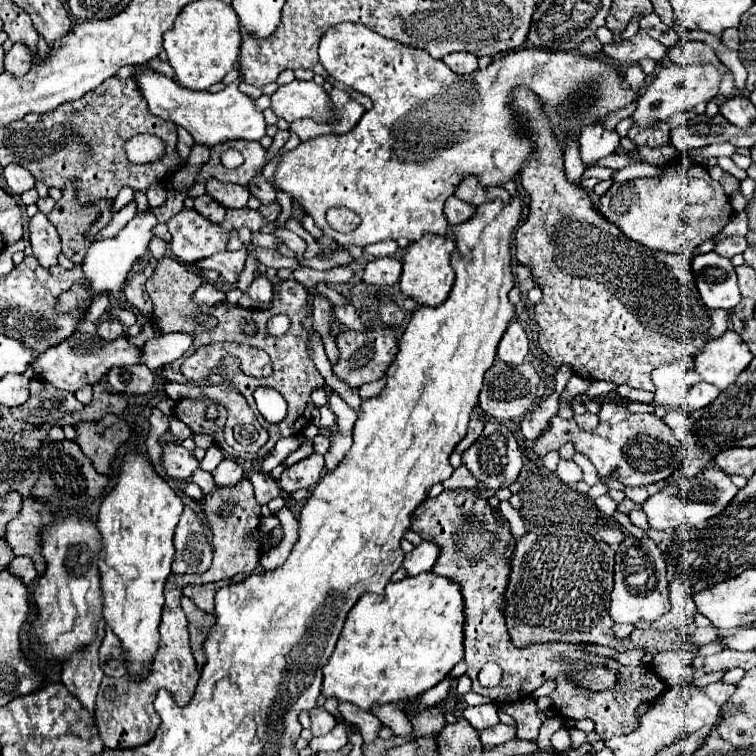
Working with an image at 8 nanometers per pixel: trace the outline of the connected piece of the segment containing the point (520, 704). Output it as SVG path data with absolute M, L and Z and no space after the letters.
M531 697L515 701L515 703L505 703L501 705L501 711L511 715L517 723L517 739L537 739L539 727L543 723L543 717L537 711L537 705Z

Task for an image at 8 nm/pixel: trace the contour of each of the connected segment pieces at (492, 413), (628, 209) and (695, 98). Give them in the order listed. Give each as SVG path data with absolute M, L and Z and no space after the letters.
M497 359L495 365L485 373L485 381L479 393L479 407L483 409L483 413L495 419L505 419L505 421L515 419L515 417L519 419L521 415L525 415L525 411L533 407L533 403L541 401L543 393L545 393L545 385L535 373L533 365L523 363L517 367L509 367Z
M679 161L675 165L661 167L659 177L633 179L627 183L613 183L611 189L601 197L599 211L615 223L629 239L657 251L665 253L681 253L689 255L697 245L705 239L719 233L733 215L733 207L729 197L725 195L721 183L717 183L717 195L703 205L687 205L681 201L683 181L691 181L693 177L701 177L705 181L713 181L703 165L685 165Z
M669 65L669 67L661 67L655 81L639 97L637 109L633 113L635 125L651 127L659 121L667 121L677 111L691 109L697 103L707 103L707 101L715 99L719 93L721 79L723 79L723 73L713 65Z

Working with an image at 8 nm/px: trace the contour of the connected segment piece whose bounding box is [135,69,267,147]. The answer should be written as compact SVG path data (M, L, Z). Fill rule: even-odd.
M153 69L139 71L135 77L149 105L149 111L165 121L169 119L175 125L185 127L197 143L213 147L215 143L223 143L223 141L235 141L235 139L259 141L261 137L265 137L267 123L263 119L263 113L255 107L255 101L249 95L237 89L237 83L227 85L219 93L207 93L207 91L183 89L181 85L177 85L175 81L171 81L169 77Z

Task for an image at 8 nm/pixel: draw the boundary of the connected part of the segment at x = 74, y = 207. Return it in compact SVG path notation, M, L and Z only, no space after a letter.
M69 183L69 187L63 191L63 197L55 203L55 209L47 215L49 221L55 225L59 237L61 237L61 245L63 245L63 253L73 261L73 263L83 263L85 255L87 255L87 249L91 247L95 235L105 227L109 225L111 221L111 207L113 203L109 201L97 201L95 205L89 205L89 207L81 207L77 203L77 193L73 191L73 185Z

